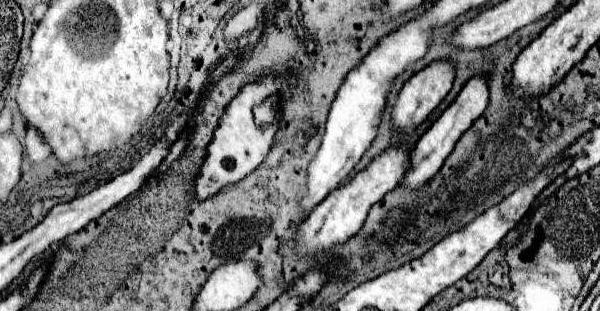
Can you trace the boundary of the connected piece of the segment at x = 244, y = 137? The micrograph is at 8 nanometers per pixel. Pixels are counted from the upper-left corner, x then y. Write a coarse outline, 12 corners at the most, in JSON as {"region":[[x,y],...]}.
{"region":[[284,83],[246,85],[226,107],[196,179],[200,199],[240,181],[270,151],[276,121],[252,109]]}

